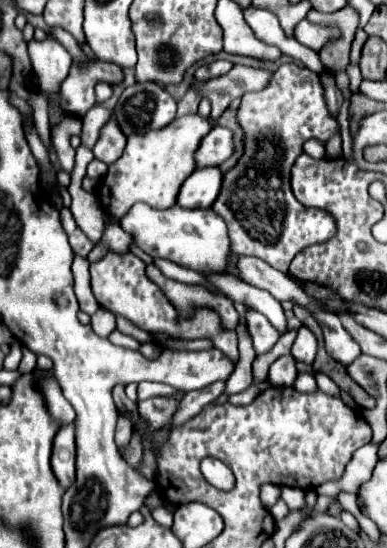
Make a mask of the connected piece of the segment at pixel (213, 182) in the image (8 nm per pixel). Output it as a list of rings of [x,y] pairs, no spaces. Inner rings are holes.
[[[217,166],[197,168],[181,186],[177,204],[187,208],[211,208],[219,196],[223,170]]]

